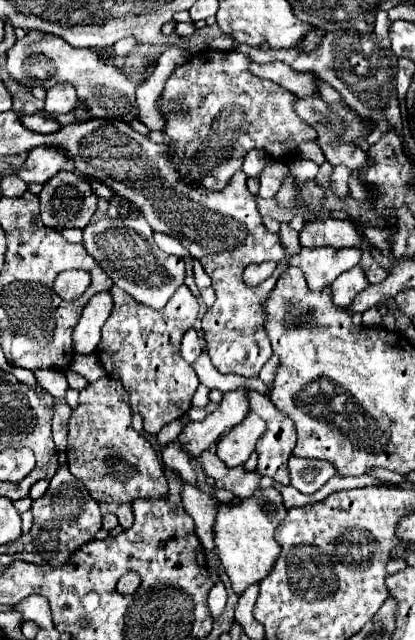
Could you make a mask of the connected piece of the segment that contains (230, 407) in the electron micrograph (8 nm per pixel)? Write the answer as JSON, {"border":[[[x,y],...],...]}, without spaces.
{"border":[[[230,390],[224,394],[220,406],[216,412],[208,414],[202,422],[190,422],[182,434],[178,436],[180,448],[192,458],[192,454],[202,454],[208,450],[226,430],[242,422],[242,418],[248,414],[248,398],[246,390]]]}

